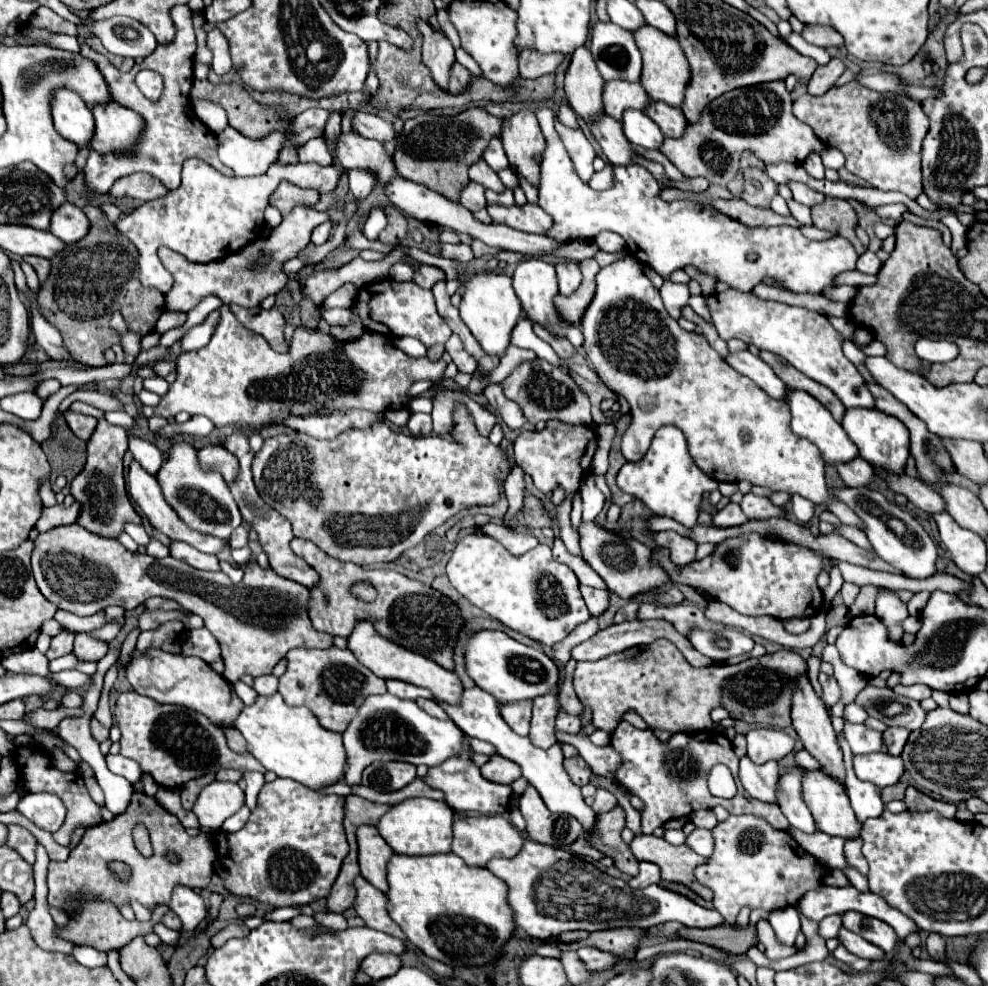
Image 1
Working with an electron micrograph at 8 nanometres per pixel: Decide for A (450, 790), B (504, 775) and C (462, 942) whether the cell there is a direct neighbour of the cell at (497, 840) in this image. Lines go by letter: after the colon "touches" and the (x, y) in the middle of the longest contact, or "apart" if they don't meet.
A: touches (486, 814)
B: apart
C: touches (464, 860)

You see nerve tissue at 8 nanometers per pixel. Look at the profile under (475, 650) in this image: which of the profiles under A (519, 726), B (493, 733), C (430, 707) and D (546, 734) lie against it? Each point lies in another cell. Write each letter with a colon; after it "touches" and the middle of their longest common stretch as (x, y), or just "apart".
A: touches (516, 700)
B: touches (488, 693)
C: apart
D: touches (545, 692)

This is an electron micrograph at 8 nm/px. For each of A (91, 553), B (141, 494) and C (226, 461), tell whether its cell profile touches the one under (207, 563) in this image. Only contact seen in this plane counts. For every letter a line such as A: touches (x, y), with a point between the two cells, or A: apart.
A: touches (193, 566)
B: touches (194, 547)
C: apart

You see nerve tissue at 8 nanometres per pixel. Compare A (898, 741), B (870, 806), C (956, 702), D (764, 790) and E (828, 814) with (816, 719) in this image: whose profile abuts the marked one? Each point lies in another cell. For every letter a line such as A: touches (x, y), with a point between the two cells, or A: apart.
A: apart
B: touches (837, 741)
C: apart
D: apart
E: touches (831, 776)

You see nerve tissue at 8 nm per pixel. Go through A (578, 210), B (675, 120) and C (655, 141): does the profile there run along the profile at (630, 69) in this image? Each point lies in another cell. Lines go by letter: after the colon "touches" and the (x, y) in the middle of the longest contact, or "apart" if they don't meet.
A: apart
B: apart
C: apart

